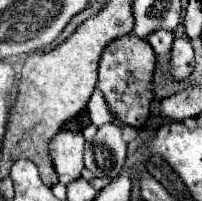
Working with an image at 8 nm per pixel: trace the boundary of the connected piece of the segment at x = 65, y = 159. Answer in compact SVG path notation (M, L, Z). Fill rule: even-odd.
M60 131L50 141L50 155L54 159L54 167L60 177L60 183L68 185L82 177L82 169L84 169L82 153L84 153L82 133Z

